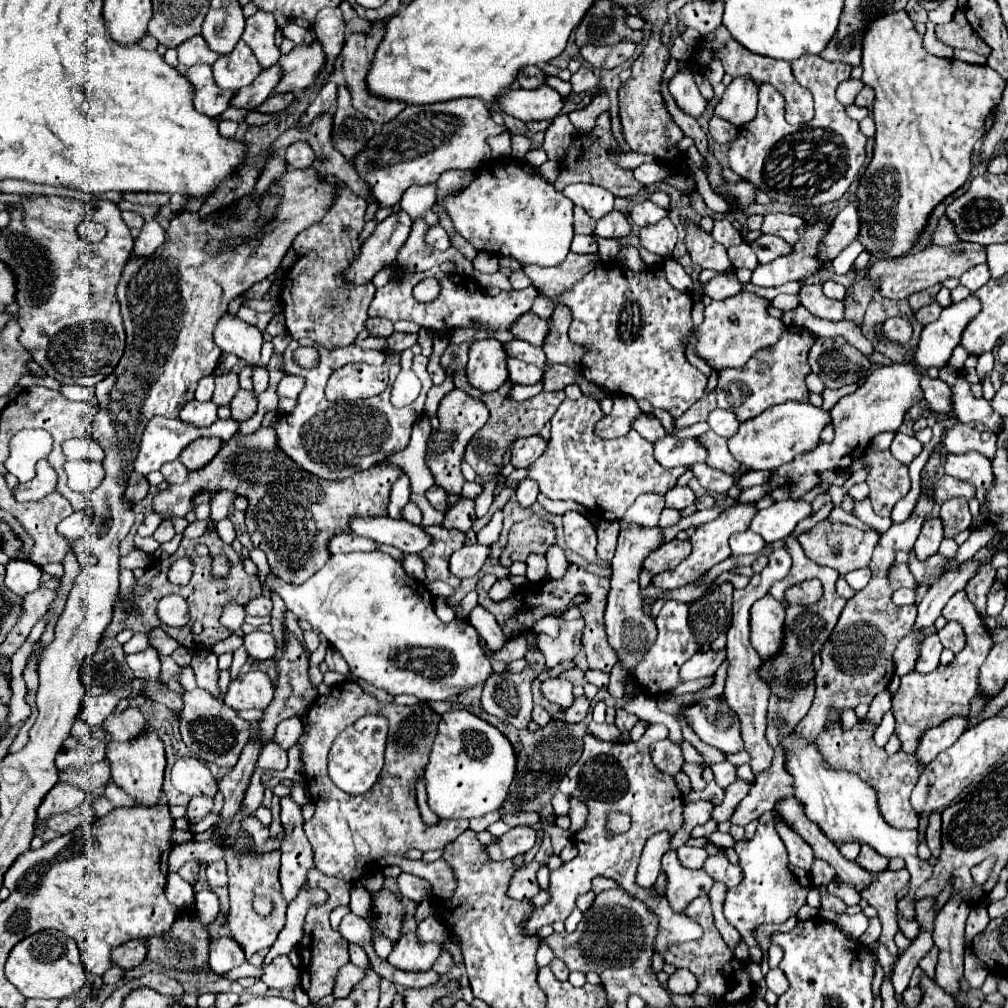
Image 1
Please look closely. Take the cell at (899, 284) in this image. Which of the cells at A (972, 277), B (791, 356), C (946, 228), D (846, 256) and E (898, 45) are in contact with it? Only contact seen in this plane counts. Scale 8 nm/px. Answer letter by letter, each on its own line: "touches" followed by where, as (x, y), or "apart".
A: touches (971, 267)
B: apart
C: touches (944, 245)
D: apart
E: touches (890, 259)

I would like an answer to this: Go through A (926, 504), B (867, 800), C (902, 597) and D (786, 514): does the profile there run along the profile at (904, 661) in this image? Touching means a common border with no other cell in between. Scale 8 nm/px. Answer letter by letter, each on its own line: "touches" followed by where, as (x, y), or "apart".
A: touches (894, 650)
B: apart
C: apart
D: apart

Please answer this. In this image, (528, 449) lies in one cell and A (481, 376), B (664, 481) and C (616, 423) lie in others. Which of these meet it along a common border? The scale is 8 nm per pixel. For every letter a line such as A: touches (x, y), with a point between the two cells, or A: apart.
A: apart
B: touches (540, 456)
C: apart

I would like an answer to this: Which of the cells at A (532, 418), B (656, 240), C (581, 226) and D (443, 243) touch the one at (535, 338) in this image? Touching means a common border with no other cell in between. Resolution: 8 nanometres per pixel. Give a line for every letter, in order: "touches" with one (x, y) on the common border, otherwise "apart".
A: apart
B: apart
C: apart
D: apart

